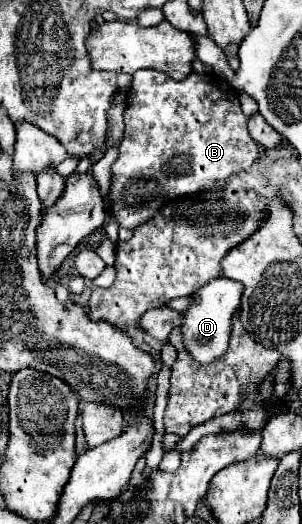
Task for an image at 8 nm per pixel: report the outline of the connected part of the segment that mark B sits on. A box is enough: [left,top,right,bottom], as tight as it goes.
[112,70,260,230]

